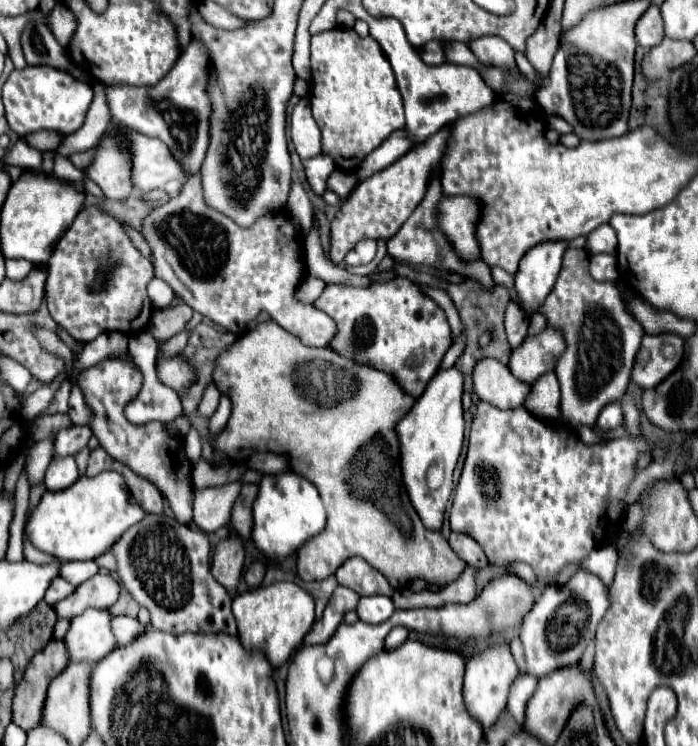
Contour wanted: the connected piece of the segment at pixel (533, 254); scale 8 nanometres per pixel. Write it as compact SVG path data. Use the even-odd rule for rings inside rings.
M542 241L530 247L522 257L516 271L516 291L522 301L522 309L528 315L532 315L552 291L566 247L568 241Z

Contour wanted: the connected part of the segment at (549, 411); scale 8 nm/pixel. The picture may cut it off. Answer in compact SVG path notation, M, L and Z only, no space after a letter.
M554 371L542 375L532 385L532 393L526 399L526 409L532 411L536 417L546 417L546 419L560 419L560 387L558 387L558 377Z

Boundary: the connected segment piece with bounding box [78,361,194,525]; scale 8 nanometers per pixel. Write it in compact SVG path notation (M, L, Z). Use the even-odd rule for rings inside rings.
M102 361L100 365L94 365L80 373L78 387L84 393L86 403L94 411L94 419L90 423L94 435L98 437L100 445L112 455L114 459L128 465L134 473L140 477L150 479L162 495L168 497L170 507L174 511L174 517L188 525L192 521L192 463L188 461L184 453L184 443L180 437L170 437L160 421L150 421L144 425L134 425L128 419L124 419L124 405L138 395L142 387L142 379L138 373L134 373L128 365L120 361ZM182 461L182 467L180 467Z

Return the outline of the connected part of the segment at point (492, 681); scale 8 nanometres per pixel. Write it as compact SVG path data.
M498 645L498 647L490 647L482 653L476 653L472 659L466 661L466 675L464 675L464 703L468 713L472 715L472 719L476 723L480 723L482 727L490 727L494 725L494 721L498 719L500 711L506 705L508 699L508 689L512 685L512 681L518 675L518 667L510 655L510 647L508 645Z

